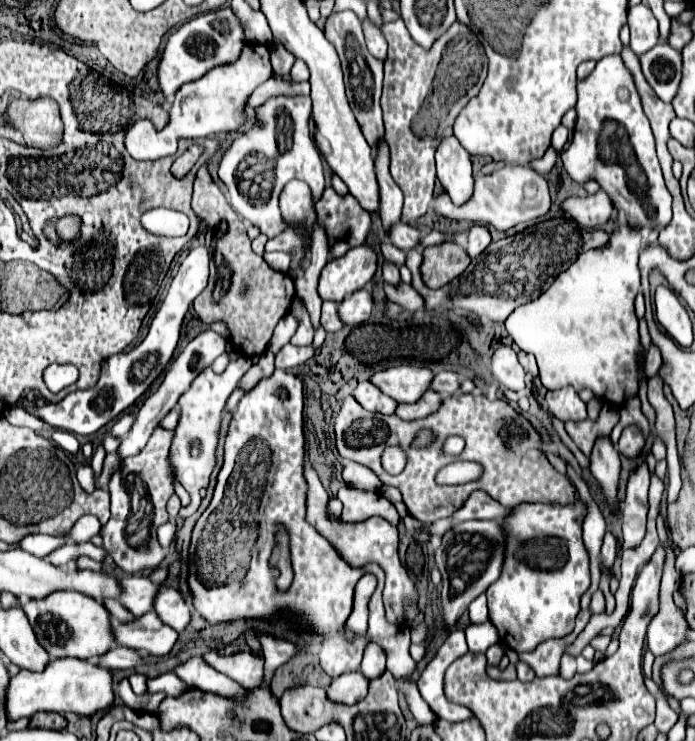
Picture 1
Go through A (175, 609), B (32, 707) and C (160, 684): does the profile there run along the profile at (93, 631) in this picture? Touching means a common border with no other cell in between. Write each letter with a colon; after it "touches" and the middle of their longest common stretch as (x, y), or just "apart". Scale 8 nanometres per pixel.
A: apart
B: touches (75, 657)
C: apart

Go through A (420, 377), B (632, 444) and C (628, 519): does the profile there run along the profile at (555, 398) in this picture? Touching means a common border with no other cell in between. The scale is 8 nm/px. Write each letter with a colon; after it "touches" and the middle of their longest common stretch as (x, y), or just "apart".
A: apart
B: apart
C: apart

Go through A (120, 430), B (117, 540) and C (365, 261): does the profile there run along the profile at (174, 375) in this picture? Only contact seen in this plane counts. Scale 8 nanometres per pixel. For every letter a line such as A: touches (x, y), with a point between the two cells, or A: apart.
A: touches (130, 426)
B: touches (144, 445)
C: apart

